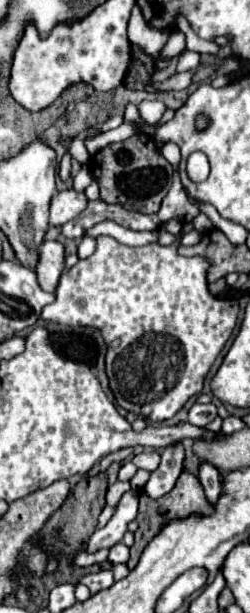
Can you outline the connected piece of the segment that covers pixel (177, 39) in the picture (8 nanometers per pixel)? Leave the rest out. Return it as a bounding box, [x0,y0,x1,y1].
[163,30,185,58]

